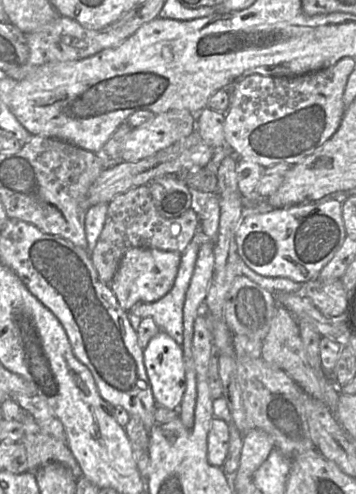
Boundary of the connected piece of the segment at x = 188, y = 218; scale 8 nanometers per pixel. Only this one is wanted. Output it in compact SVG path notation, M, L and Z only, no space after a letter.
M148 185L134 187L108 202L107 215L97 244L90 252L92 263L102 282L111 283L123 255L131 248L147 247L182 253L192 241L199 217L189 209L175 218L164 218L153 203Z

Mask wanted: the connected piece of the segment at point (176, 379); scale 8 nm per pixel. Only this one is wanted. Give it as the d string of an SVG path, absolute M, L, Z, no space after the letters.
M160 330L144 348L144 363L158 406L178 409L186 389L182 346Z

